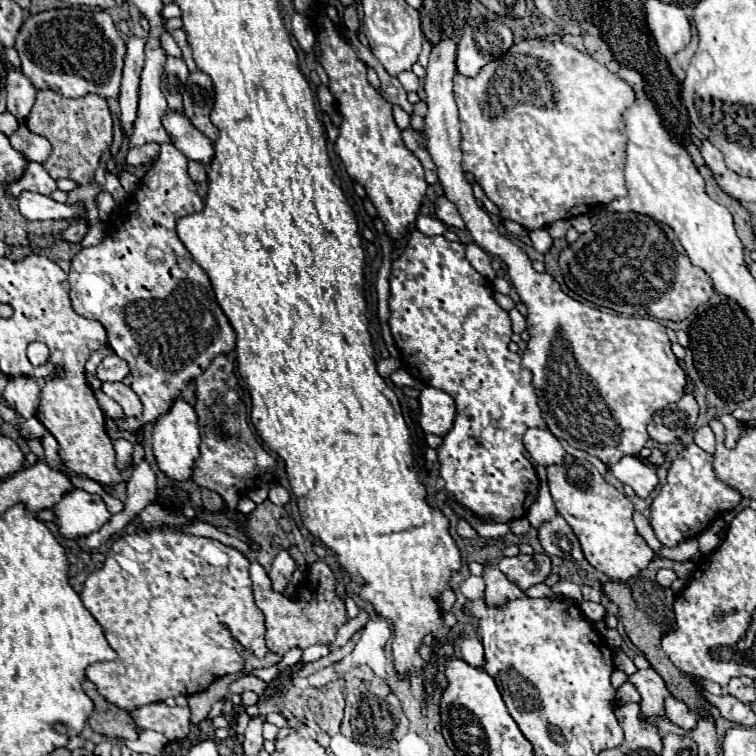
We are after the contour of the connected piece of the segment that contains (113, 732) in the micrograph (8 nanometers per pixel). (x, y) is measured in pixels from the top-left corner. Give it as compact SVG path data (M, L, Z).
M89 680L83 682L83 690L95 704L93 714L89 716L89 724L95 732L105 734L107 738L119 736L119 738L125 738L125 740L137 740L135 722L129 718L129 714L125 710L105 702L105 698L99 696L95 684L89 682Z

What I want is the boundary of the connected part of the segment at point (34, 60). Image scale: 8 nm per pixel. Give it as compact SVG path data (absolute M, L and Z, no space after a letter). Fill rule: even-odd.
M59 8L59 10L47 10L29 16L17 36L29 36L16 38L15 50L21 58L21 74L31 80L35 90L53 90L69 98L81 98L85 94L99 94L101 98L113 98L119 96L121 86L121 70L123 70L123 56L125 56L125 42L121 40L119 30L115 28L111 16L101 12L85 12L79 8Z

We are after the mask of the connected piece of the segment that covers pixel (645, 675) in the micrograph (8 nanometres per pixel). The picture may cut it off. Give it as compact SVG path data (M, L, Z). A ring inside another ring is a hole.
M645 668L629 676L629 680L635 684L635 688L641 694L641 704L639 704L641 714L647 720L651 720L651 716L655 714L663 714L663 700L665 696L669 696L669 690L665 688L663 678L653 668Z

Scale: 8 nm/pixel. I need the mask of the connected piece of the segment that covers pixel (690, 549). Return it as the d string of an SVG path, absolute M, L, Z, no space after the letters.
M695 538L683 540L681 544L677 544L673 548L661 546L661 550L657 552L657 558L669 558L669 560L677 560L677 562L697 560L699 556L701 556L701 552L699 552L699 546L697 546L697 540Z

